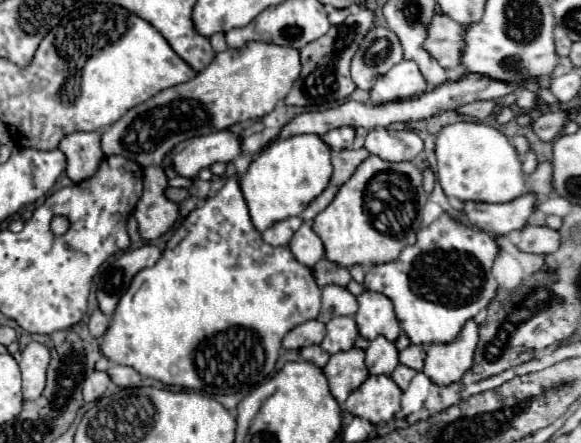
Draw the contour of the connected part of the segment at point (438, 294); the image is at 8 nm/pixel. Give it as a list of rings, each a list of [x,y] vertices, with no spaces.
[[[441,215],[433,225],[421,229],[417,233],[417,243],[405,247],[395,261],[371,267],[365,275],[365,289],[383,293],[393,301],[399,325],[407,333],[411,343],[451,343],[465,325],[465,321],[483,311],[495,297],[497,283],[491,277],[491,265],[497,251],[499,247],[489,233],[467,227],[451,219],[449,215]]]

